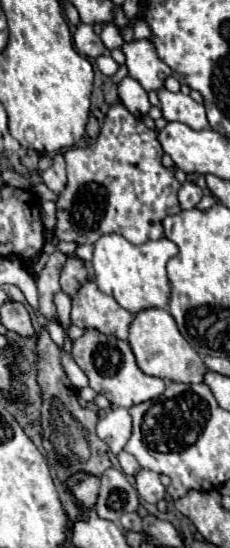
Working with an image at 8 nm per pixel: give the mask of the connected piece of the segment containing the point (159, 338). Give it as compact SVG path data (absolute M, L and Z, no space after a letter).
M146 309L134 315L130 325L130 347L136 355L138 367L144 373L150 373L160 379L176 381L176 383L202 383L204 363L200 355L190 347L190 343L180 335L174 317L166 309Z

